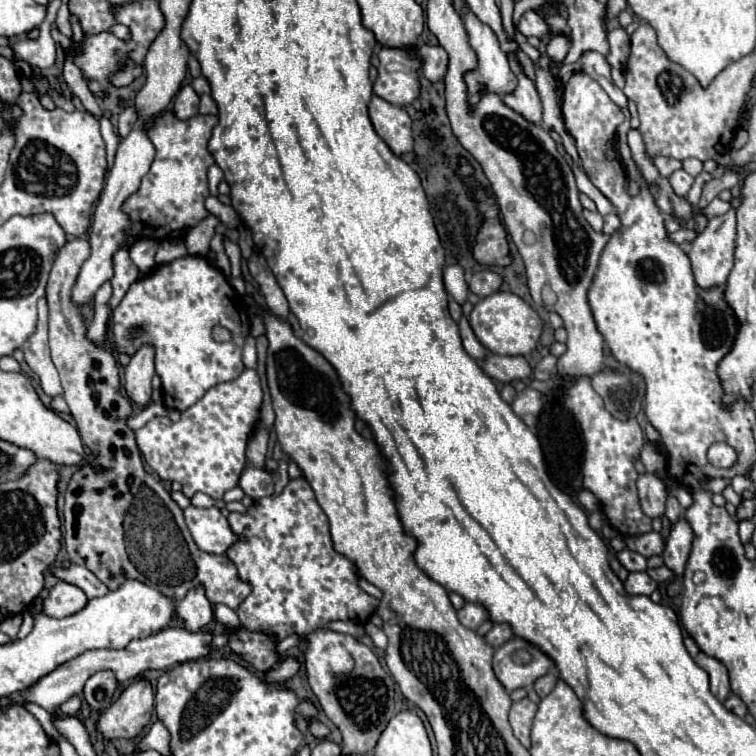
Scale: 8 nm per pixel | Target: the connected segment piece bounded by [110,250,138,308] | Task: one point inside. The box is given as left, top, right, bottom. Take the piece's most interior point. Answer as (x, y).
(125, 271)

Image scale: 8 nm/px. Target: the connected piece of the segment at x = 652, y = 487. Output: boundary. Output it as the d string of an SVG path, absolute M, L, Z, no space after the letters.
M642 474L638 478L638 496L642 512L650 518L662 518L666 512L666 486L654 474Z

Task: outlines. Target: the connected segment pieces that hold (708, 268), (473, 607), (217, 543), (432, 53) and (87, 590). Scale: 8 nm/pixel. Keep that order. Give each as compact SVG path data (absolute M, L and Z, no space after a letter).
M732 198L732 208L722 214L716 216L712 220L708 220L706 230L692 242L692 248L688 252L688 258L692 262L692 270L694 270L694 278L696 284L704 290L720 286L726 282L732 266L734 266L734 242L736 242L736 208L742 204L740 198Z
M468 602L468 604L464 604L464 608L458 610L458 620L460 620L466 628L472 628L472 630L476 630L486 618L488 618L488 612L484 610L482 604Z
M190 506L184 510L188 530L196 542L196 546L210 554L224 554L236 540L240 540L228 526L228 520L222 512L212 508L196 508Z
M424 44L420 48L420 54L422 54L422 74L432 82L440 82L444 80L446 76L446 70L448 70L448 54L442 46L430 46L430 44Z
M70 564L68 568L58 566L58 568L52 568L52 574L58 580L64 580L68 584L78 586L88 598L96 598L96 596L108 594L108 588L90 570L86 570L84 566L78 566L78 564Z

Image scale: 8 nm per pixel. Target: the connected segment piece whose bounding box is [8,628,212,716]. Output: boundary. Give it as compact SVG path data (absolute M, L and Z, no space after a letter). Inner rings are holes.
M164 628L164 630L160 630L160 632L156 632L148 638L132 640L122 650L88 650L86 654L80 654L78 658L72 658L70 662L64 662L62 666L58 666L50 674L42 676L38 682L34 682L34 686L28 686L26 690L22 690L18 694L10 694L8 700L14 706L34 702L34 704L42 706L48 714L54 716L54 712L58 710L58 706L62 702L70 700L72 696L82 694L86 680L98 670L112 670L116 674L118 682L122 683L140 676L144 670L164 670L164 668L170 668L170 666L180 664L180 662L204 658L210 652L212 652L212 632L210 630L190 632L186 628Z

